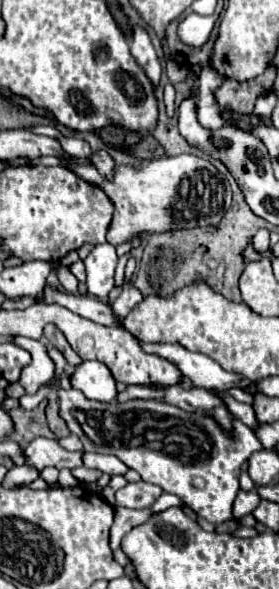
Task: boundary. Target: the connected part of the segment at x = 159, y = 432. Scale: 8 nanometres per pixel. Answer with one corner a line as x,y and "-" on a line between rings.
51,360
51,366
27,366
27,368
23,368
19,382
21,382
21,386
25,388
27,394
35,394
45,384
53,386
53,390
57,392
57,398
59,398
59,416
65,420
71,434
79,436
79,440
83,442
83,448
87,452
101,452
101,454
117,456
123,464
127,464
127,468
133,468
135,472
139,472
145,482
157,484
157,486
163,488
163,492
179,496
199,516
203,516
205,520
209,520
213,524
221,524
221,522
227,522
227,520
233,518
231,506
233,506
233,500
239,492
241,464
253,452
263,448
263,444
259,442
255,432
251,428
247,428
243,422
239,422
239,420
233,422
235,438
229,438
213,418
201,416
197,412
191,414
191,412
185,412
185,410
171,406
171,404
165,404
165,402
131,400
131,402
123,402
123,404
119,404
119,402
117,404
103,404
103,402
87,400
79,390
63,390
59,386
53,360

